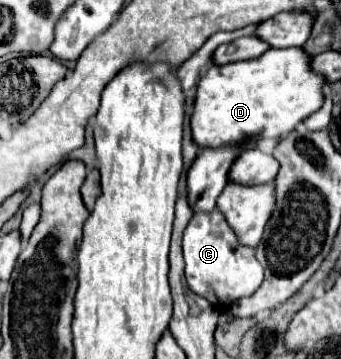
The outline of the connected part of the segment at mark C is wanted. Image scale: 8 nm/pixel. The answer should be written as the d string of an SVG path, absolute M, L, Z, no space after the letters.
M219 209L195 213L183 231L185 279L191 291L203 295L213 307L225 309L241 297L253 295L263 283L263 267L255 259L255 247L241 245Z

